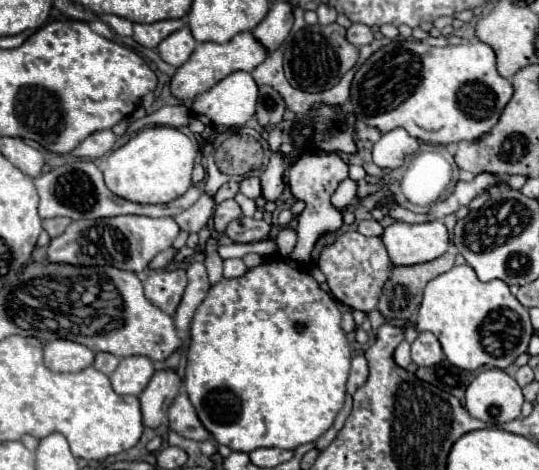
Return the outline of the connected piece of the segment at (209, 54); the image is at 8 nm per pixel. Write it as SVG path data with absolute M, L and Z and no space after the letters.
M241 32L241 34L233 36L227 44L203 42L203 44L197 46L197 50L193 50L193 54L189 56L189 60L183 62L177 68L177 72L173 74L173 78L171 78L171 92L173 92L173 96L177 96L179 102L189 104L189 102L193 102L193 98L205 94L207 90L211 90L225 76L229 76L229 74L233 74L237 70L251 72L265 58L267 58L265 48L251 36L251 32Z

